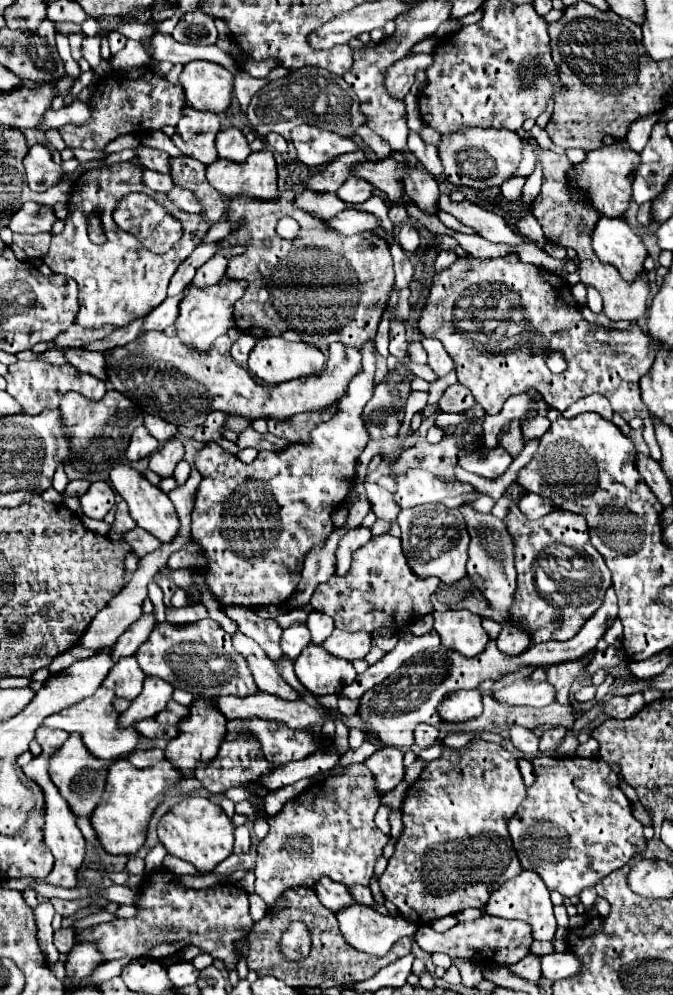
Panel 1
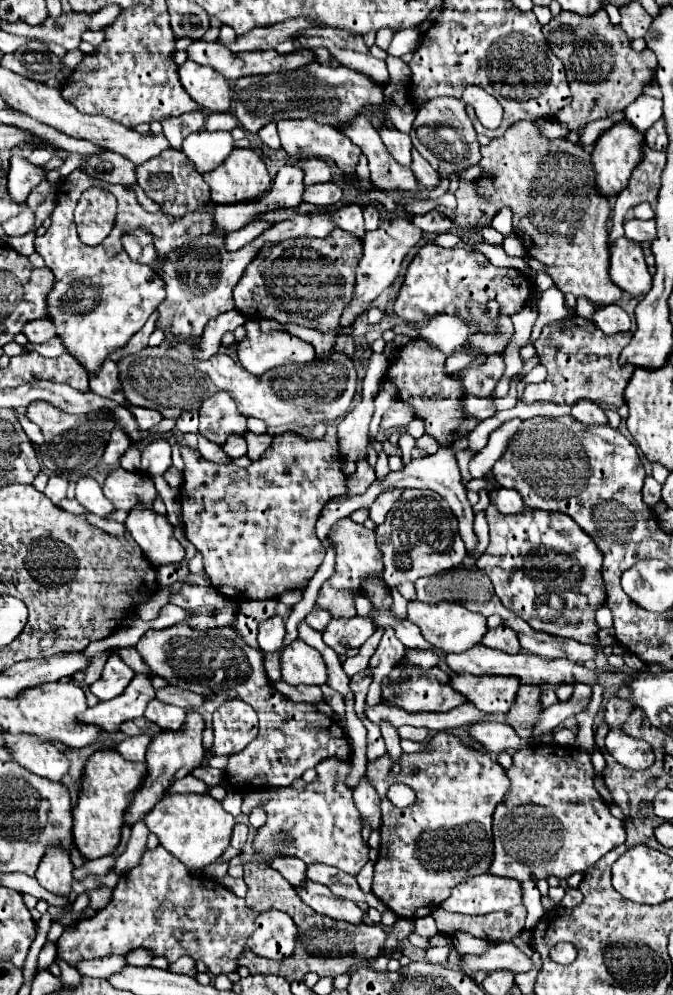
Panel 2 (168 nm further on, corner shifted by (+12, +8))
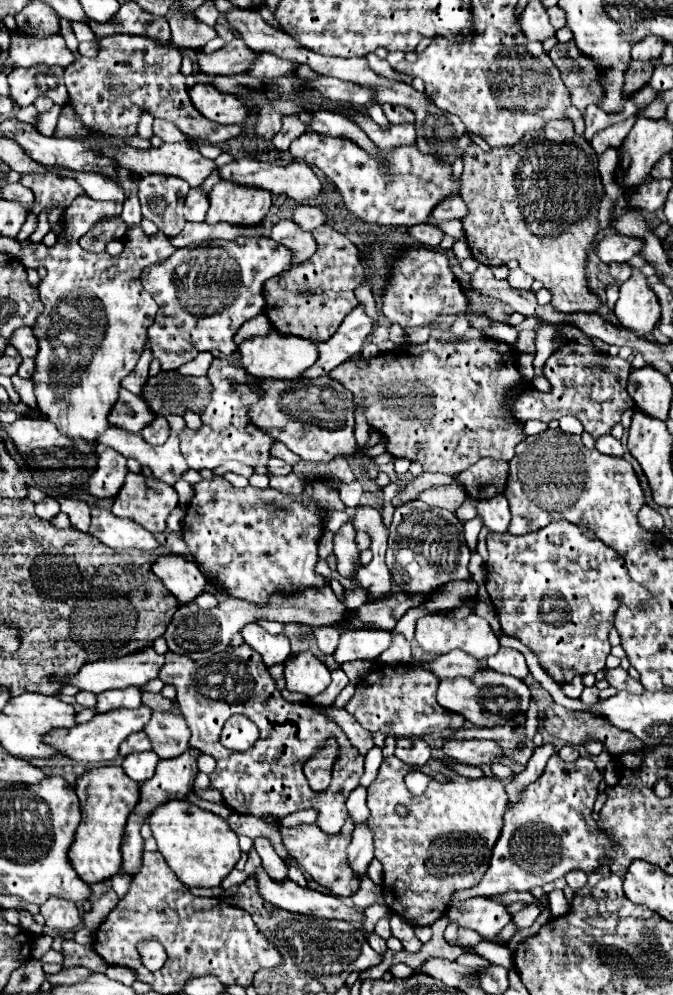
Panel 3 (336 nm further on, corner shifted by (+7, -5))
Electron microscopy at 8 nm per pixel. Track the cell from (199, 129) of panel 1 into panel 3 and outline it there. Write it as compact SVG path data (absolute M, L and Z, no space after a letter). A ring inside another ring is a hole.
M154 120L154 134L160 136L164 142L196 142L190 136L184 136L172 122L166 120Z

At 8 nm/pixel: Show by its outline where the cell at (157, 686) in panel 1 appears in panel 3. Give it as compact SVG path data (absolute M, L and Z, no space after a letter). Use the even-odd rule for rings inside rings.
M142 704L136 710L112 710L106 714L96 714L86 724L76 724L74 728L60 728L50 732L44 742L60 750L64 756L78 760L78 762L100 762L100 760L114 760L118 756L118 746L124 738L128 738L134 732L144 730L144 724L148 724L152 716L152 710L148 710L146 704Z

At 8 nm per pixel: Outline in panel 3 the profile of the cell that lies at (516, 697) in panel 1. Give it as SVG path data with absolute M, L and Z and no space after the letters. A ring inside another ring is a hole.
M470 678L442 680L438 686L438 704L446 710L462 714L476 726L492 728L508 722L506 714L492 714L482 708L482 692Z

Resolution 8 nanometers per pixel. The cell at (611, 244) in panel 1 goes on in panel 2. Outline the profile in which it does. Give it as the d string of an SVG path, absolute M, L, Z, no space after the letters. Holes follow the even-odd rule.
M621 237L611 247L609 277L621 291L629 293L629 297L641 297L651 291L653 277L647 271L639 243L631 243L629 239Z

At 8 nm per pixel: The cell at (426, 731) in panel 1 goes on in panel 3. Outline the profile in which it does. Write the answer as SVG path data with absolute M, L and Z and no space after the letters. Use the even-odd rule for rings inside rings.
M398 738L394 756L411 766L422 766L430 760L431 748L422 738Z

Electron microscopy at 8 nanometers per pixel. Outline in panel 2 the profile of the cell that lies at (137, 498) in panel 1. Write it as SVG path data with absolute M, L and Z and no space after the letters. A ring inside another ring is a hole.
M135 507L135 511L129 513L125 527L131 531L133 539L155 567L177 565L185 561L185 549L175 539L173 525L165 515L157 515L145 507Z

